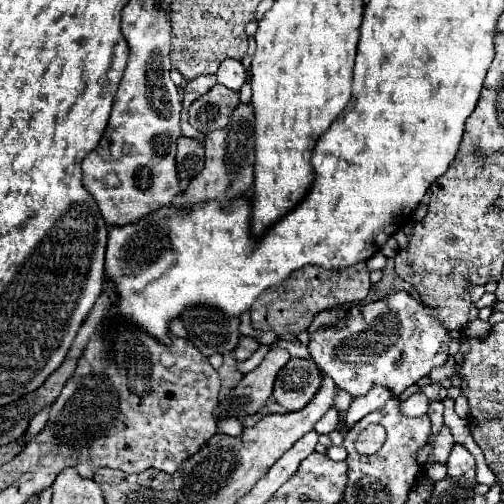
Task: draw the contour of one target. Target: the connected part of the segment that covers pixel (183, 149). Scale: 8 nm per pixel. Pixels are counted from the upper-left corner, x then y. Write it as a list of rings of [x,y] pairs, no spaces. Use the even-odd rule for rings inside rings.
[[[180,137],[176,165],[180,179],[196,177],[204,169],[204,145],[198,139]]]

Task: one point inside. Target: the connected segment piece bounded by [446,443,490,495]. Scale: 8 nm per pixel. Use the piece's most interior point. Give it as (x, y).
(461, 466)

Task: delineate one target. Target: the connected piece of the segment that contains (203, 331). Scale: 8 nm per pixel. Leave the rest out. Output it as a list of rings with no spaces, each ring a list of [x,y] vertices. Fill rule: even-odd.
[[[192,305],[188,307],[182,315],[180,315],[186,331],[188,331],[188,341],[206,357],[210,357],[212,353],[232,353],[238,345],[238,337],[240,337],[240,331],[238,331],[238,317],[228,317],[226,313],[222,313],[220,309],[216,307],[210,307],[210,305]]]

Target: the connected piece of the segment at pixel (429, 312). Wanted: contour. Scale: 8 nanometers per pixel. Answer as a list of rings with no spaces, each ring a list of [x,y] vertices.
[[[398,291],[384,299],[352,305],[344,321],[324,325],[310,335],[308,351],[338,389],[358,397],[366,395],[374,385],[388,387],[394,395],[400,395],[434,367],[446,363],[448,345],[448,331],[434,319],[434,309],[422,307],[406,291]]]

